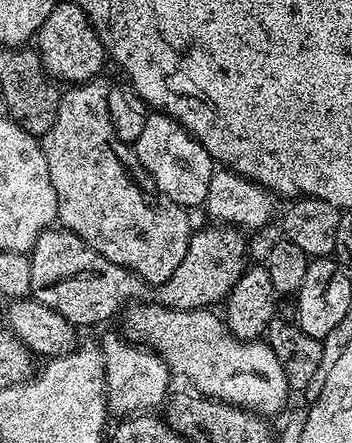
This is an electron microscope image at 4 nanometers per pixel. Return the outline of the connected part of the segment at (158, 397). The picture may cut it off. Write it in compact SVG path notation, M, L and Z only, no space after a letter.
M121 332L118 333L104 334L100 348L106 372L107 410L113 416L115 413L115 418L125 419L131 415L141 414L143 411L153 410L150 409L153 405L161 406L171 392L172 374L152 349L127 339Z

